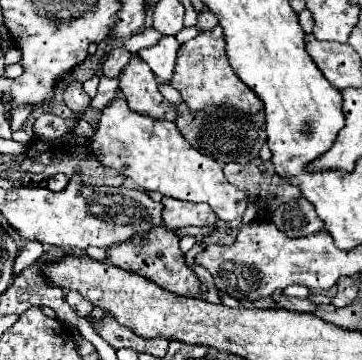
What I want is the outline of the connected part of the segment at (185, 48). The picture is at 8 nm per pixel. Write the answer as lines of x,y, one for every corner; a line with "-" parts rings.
217,25
205,33
199,33
191,41
183,43
177,53
175,71
169,83
181,93
189,109
203,109
207,105
229,105
241,109
243,113
257,113
263,107
261,99
251,89
245,89
245,85
241,85
241,79
233,73
229,59
225,55
223,41
225,41
223,29

